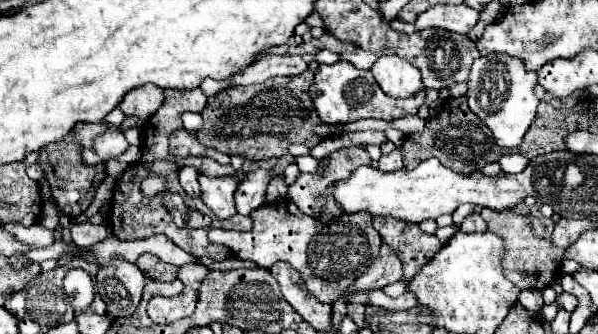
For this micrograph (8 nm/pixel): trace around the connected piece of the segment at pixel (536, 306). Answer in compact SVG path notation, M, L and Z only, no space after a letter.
M525 289L518 296L519 303L532 315L537 317L544 306L542 291L538 289Z

